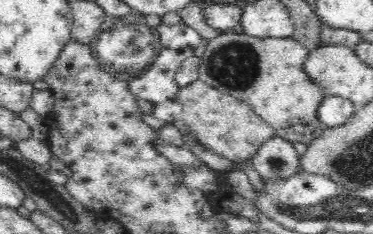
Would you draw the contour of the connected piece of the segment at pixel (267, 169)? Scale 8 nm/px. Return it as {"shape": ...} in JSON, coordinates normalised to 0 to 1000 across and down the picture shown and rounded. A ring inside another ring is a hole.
{"shape":[[[735,581],[692,637],[678,714],[708,774],[751,769],[799,735],[802,667],[783,603]]]}

